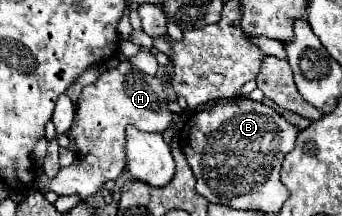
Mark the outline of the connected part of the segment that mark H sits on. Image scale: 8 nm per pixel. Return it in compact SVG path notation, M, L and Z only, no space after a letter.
M122 61L118 67L108 69L96 83L82 89L72 125L72 137L78 147L76 163L62 167L54 179L38 175L38 187L46 187L58 195L80 195L88 199L100 191L102 183L116 179L124 171L124 129L136 125L140 131L164 133L172 123L172 111L168 109L166 85L152 75L138 71L132 63Z

